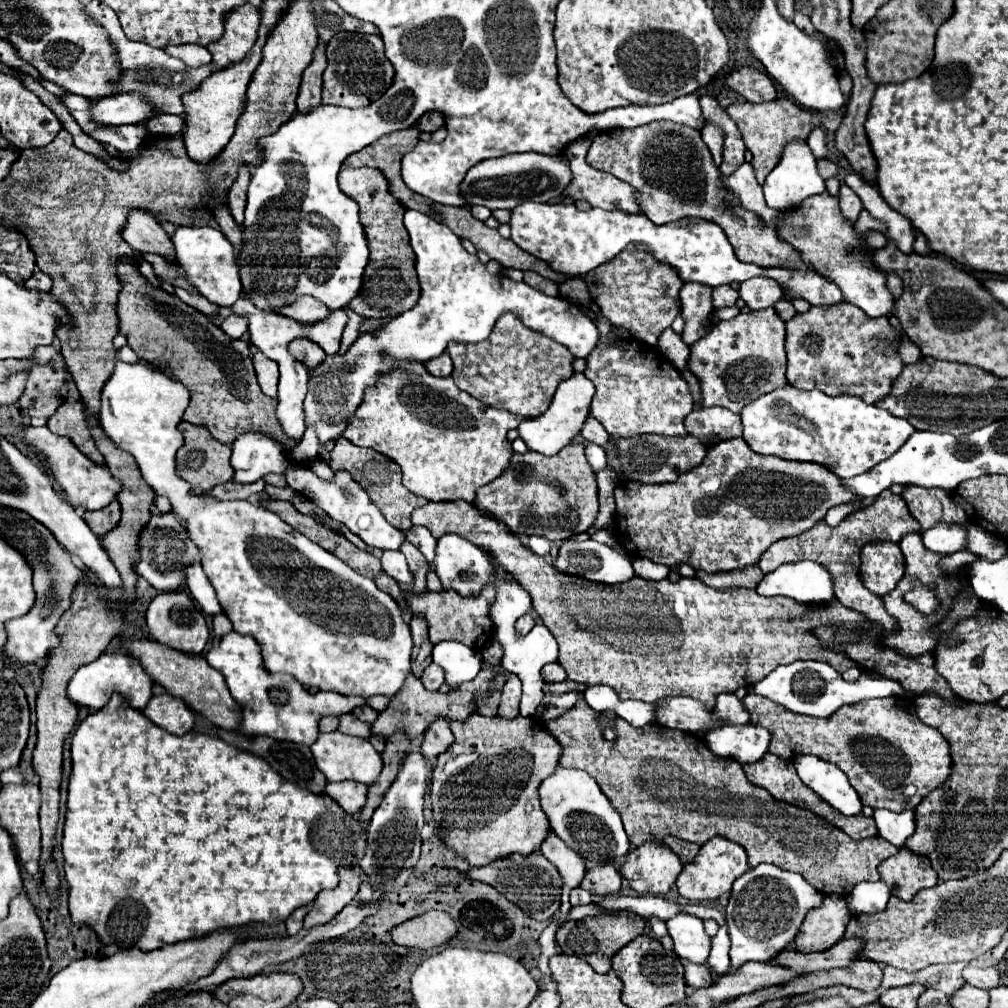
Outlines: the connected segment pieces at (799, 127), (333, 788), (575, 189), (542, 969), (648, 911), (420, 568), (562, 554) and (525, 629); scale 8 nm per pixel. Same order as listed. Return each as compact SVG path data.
M780 98L780 100L772 100L772 102L764 102L764 104L732 104L728 108L728 114L738 124L740 132L742 132L742 138L746 142L746 148L754 154L750 164L752 164L754 176L760 184L764 184L766 176L780 162L784 144L790 142L790 140L808 138L810 130L818 126L816 124L816 114L802 108L800 104L796 104L790 98Z
M344 780L344 782L330 782L324 788L324 794L334 798L348 814L356 814L364 808L368 788L364 784L358 784L354 780Z
M578 138L578 140L574 140L574 144L570 144L564 150L564 156L568 158L572 174L574 174L574 180L568 186L566 196L570 196L574 200L588 200L592 206L598 206L598 208L604 208L604 210L624 210L624 212L638 214L640 208L636 204L636 190L628 182L624 182L624 180L620 180L620 178L616 178L616 176L612 176L608 172L594 170L590 164L586 164L584 156L586 156L588 146L590 146L588 138Z
M555 914L553 921L549 924L549 926L543 931L539 938L540 943L540 958L538 960L538 970L539 976L537 982L541 989L544 988L543 977L551 975L551 971L549 969L548 963L549 959L557 954L557 943L556 943L556 932L557 927L561 924L561 920L558 914Z
M612 894L602 898L598 902L604 908L620 908L620 910L630 910L642 918L656 916L660 920L668 920L680 912L678 902L666 900L662 896L624 896L624 894Z
M408 540L402 544L400 550L402 550L402 554L406 556L412 574L416 576L416 582L412 584L412 592L414 592L414 594L426 592L426 574L428 574L428 570L430 570L430 564L428 564L426 558L420 554L420 550L416 550L416 546L412 546Z
M594 540L564 542L552 566L562 570L562 574L602 584L620 584L632 580L634 576L632 562L626 556Z
M526 614L526 616L522 616L522 618L518 618L518 622L516 622L516 632L520 634L520 636L526 636L532 628L534 628L534 614Z

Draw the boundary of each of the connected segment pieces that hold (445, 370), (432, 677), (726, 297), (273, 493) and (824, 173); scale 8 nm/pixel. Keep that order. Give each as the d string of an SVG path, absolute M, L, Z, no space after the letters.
M446 352L440 354L440 358L432 358L432 362L426 362L424 366L434 376L450 376L452 374L452 360Z
M430 664L420 680L426 690L440 690L440 686L444 684L444 670L440 670L440 666L436 664Z
M728 284L724 286L716 286L714 292L712 292L712 302L714 302L714 308L722 308L722 306L734 306L736 300L740 298L736 290L732 290Z
M266 486L264 492L272 498L272 500L290 500L292 496L296 496L296 492L292 488L276 488L276 486Z
M818 160L818 172L826 180L826 178L838 174L838 166L834 162L830 162L830 160Z

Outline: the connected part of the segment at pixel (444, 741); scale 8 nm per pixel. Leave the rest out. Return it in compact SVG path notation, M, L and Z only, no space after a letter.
M438 718L436 722L430 724L430 728L426 730L424 738L422 738L422 754L430 760L438 758L444 750L448 750L448 746L452 746L454 742L454 734L448 726L448 722L444 718Z

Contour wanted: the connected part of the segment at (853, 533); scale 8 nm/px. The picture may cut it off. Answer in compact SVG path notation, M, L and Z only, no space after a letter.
M884 490L878 500L862 510L852 512L850 516L846 516L838 528L830 528L824 520L818 522L812 530L800 534L800 536L792 536L792 538L784 538L778 540L776 544L772 544L760 558L758 568L768 574L772 570L776 570L782 564L788 562L796 562L796 560L812 560L812 562L820 562L824 564L824 568L828 568L828 572L834 578L834 594L836 598L852 610L858 610L862 614L866 614L872 622L880 624L884 630L892 630L892 626L896 626L896 622L892 618L888 618L888 612L882 606L882 600L878 596L874 596L870 590L864 588L864 584L858 578L858 566L860 566L860 550L864 544L870 542L878 542L878 540L892 540L892 542L900 542L906 534L910 532L918 532L920 524L912 518L906 502L902 500L902 496L892 494L890 490Z

